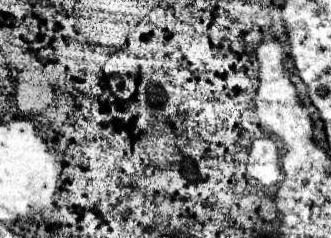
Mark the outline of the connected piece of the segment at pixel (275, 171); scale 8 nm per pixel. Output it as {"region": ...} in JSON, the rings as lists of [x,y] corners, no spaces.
{"region":[[[262,137],[252,143],[248,157],[248,175],[250,179],[254,179],[264,187],[278,185],[278,181],[282,179],[282,169],[280,169],[280,147],[274,139]]]}

